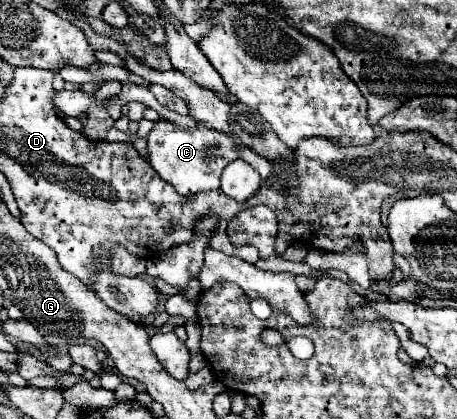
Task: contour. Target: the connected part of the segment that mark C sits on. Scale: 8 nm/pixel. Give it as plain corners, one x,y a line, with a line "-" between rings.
157,121
153,131
147,135
147,143
149,143
149,163
161,175
161,179
165,179
175,187
179,195
217,191
223,169
237,157
247,161
251,167
255,167
255,171
259,171
261,179
269,187
273,187
273,183
279,183
271,163
265,161
261,155
249,151
247,147
235,149
229,137
217,137
215,131
209,131
207,127
201,127
201,125
191,131
191,129
181,129
169,121

